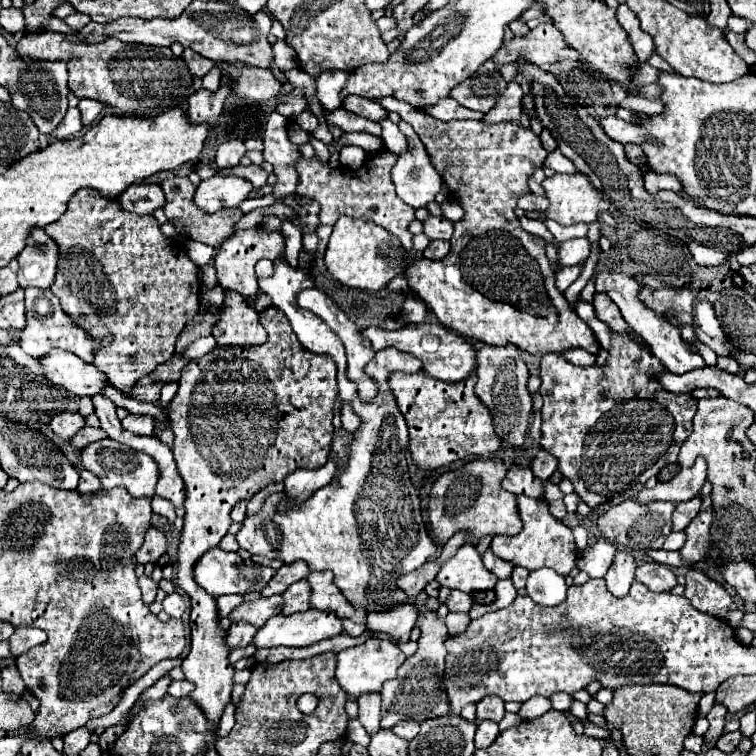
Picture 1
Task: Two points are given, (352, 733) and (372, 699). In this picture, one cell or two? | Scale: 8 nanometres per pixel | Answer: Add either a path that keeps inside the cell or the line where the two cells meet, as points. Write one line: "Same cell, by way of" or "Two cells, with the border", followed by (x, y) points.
Two cells, with the border (357, 718), (362, 723), (362, 726), (366, 728), (366, 732), (368, 732), (368, 734), (371, 735)

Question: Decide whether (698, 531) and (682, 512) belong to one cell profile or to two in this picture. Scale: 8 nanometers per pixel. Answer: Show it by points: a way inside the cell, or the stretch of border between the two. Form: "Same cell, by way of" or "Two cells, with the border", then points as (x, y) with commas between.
Two cells, with the border (684, 531), (686, 529), (686, 526), (688, 526), (688, 524), (690, 524), (690, 522), (701, 512)

